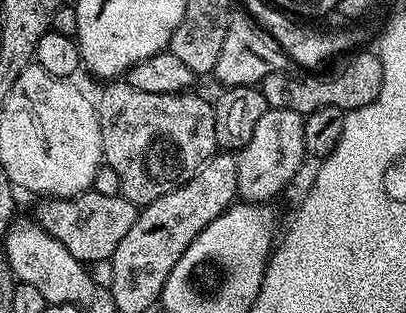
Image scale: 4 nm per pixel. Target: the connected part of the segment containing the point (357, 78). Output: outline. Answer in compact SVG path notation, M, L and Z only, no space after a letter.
M360 50L357 54L348 52L328 69L323 72L296 72L300 74L288 74L284 70L270 72L270 76L258 83L258 87L271 109L289 110L305 116L318 108L338 108L345 112L366 108L366 104L370 104L378 96L378 92L382 92L379 53L372 51L371 54L368 50Z

